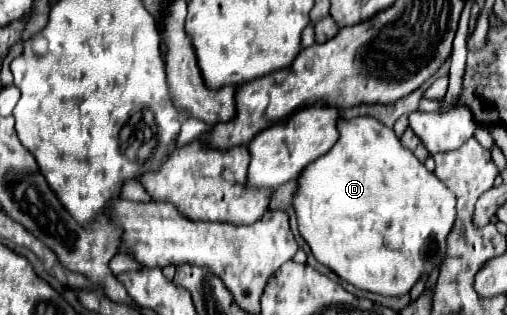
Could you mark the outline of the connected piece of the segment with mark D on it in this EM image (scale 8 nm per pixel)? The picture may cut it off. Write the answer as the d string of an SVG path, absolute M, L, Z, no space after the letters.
M374 118L340 120L338 122L338 132L340 132L340 140L334 144L334 148L330 152L326 152L324 156L320 156L318 160L314 160L312 164L308 164L306 170L298 178L300 188L298 188L296 198L294 198L294 208L296 208L296 216L298 216L300 236L306 240L306 244L310 246L314 258L320 264L330 268L342 280L350 282L354 288L360 288L360 290L366 290L366 292L374 292L374 294L382 294L382 296L404 296L404 294L408 294L412 290L412 286L422 276L430 276L432 270L442 264L442 256L446 256L446 238L448 238L448 234L450 234L450 230L454 226L454 220L456 220L454 194L432 172L428 172L424 168L424 164L410 150L406 150L400 144L400 140L396 138L394 130L384 126L382 122L378 122Z

